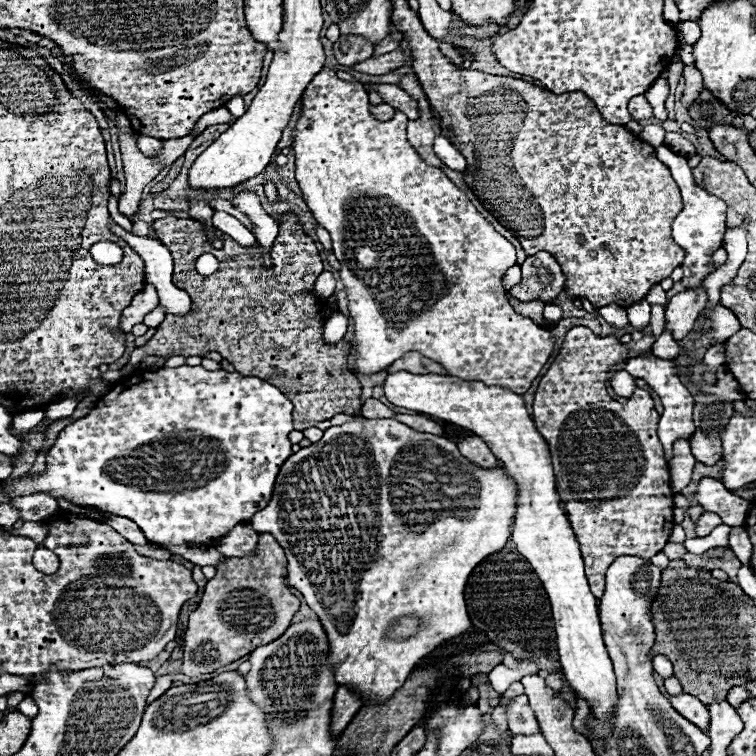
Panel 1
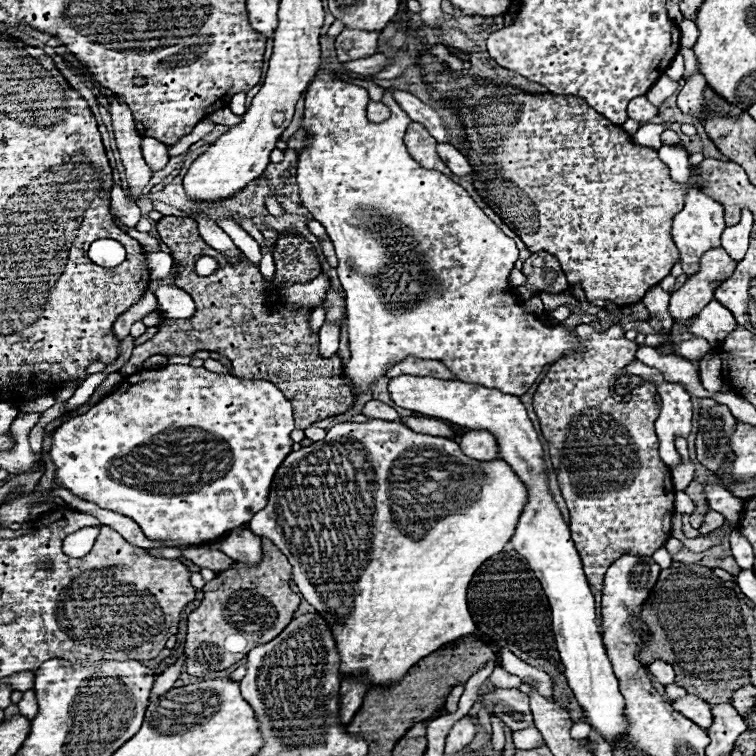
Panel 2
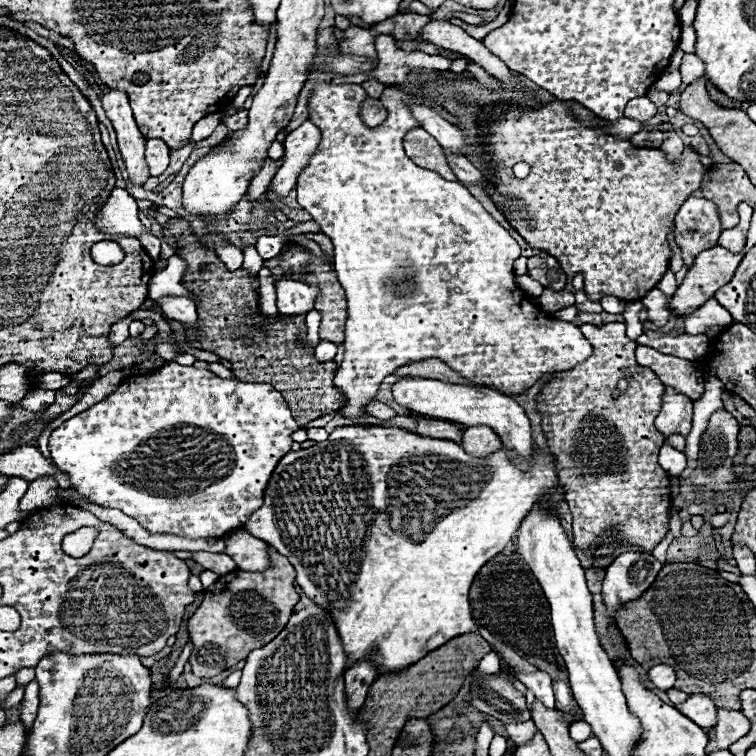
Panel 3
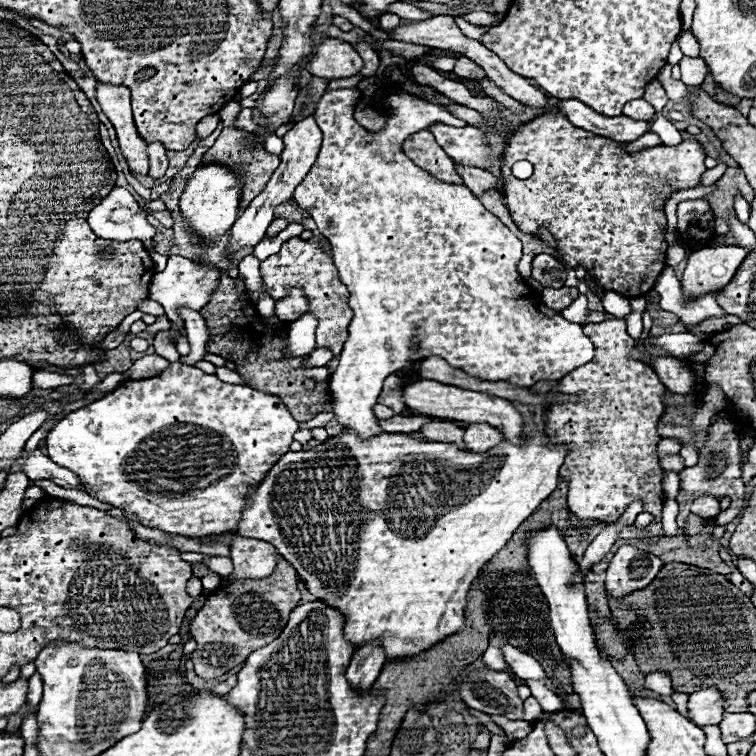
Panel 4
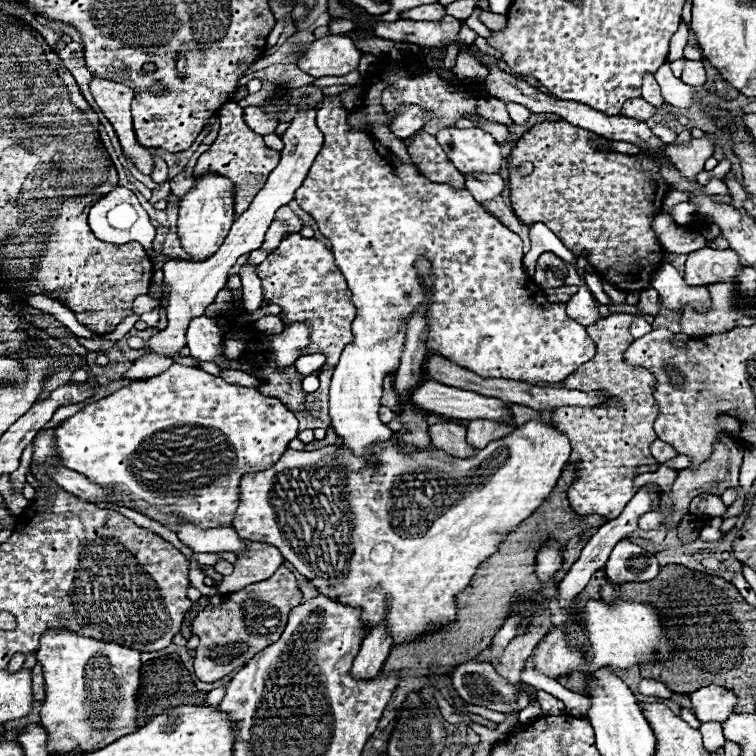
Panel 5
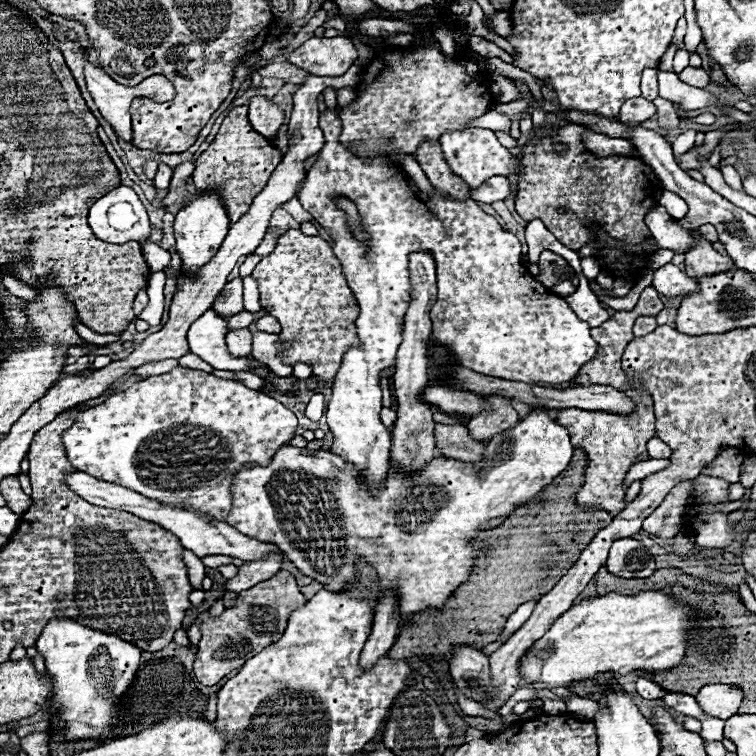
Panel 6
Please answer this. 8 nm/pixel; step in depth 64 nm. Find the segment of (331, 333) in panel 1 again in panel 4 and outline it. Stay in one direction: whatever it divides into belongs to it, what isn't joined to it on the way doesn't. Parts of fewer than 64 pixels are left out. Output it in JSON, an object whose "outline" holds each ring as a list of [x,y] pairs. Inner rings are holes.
{"outline":[[[316,348],[314,352],[310,352],[310,356],[308,356],[308,366],[324,366],[324,364],[328,364],[332,360],[332,350],[330,348]]]}

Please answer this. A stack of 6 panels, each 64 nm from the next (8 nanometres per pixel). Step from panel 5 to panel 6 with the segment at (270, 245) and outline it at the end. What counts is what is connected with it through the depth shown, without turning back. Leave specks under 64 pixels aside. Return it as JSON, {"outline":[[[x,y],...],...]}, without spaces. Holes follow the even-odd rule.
{"outline":[[[266,232],[264,240],[262,240],[262,242],[260,242],[260,246],[254,250],[254,254],[266,256],[268,252],[272,252],[272,248],[276,246],[276,236],[280,236],[280,232]]]}

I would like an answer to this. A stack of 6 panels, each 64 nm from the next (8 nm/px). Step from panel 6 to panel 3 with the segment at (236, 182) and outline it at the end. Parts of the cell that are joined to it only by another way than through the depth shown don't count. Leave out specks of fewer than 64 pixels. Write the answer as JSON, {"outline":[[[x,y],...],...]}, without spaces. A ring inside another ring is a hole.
{"outline":[[[268,158],[268,160],[264,162],[262,170],[250,180],[250,188],[248,188],[248,196],[250,196],[250,200],[256,200],[260,194],[264,194],[264,192],[268,190],[268,184],[270,184],[274,172],[276,172],[276,162]]]}

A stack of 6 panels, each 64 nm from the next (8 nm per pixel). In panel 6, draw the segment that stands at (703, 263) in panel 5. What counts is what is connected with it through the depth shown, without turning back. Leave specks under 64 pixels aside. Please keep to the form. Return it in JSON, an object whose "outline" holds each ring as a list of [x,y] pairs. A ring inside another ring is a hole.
{"outline":[[[704,238],[698,242],[698,246],[686,252],[686,274],[692,280],[698,280],[700,276],[710,276],[716,272],[728,272],[728,268],[734,268],[732,258],[728,254],[718,254],[712,248],[712,242]]]}

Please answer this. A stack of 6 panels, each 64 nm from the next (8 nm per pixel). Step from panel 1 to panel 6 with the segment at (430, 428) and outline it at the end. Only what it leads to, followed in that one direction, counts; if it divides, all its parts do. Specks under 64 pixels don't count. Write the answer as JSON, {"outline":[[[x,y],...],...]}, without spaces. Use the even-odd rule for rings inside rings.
{"outline":[[[436,424],[434,428],[436,448],[446,458],[456,458],[462,462],[478,462],[484,452],[484,442],[474,442],[468,434],[466,426],[450,426],[450,424]]]}

